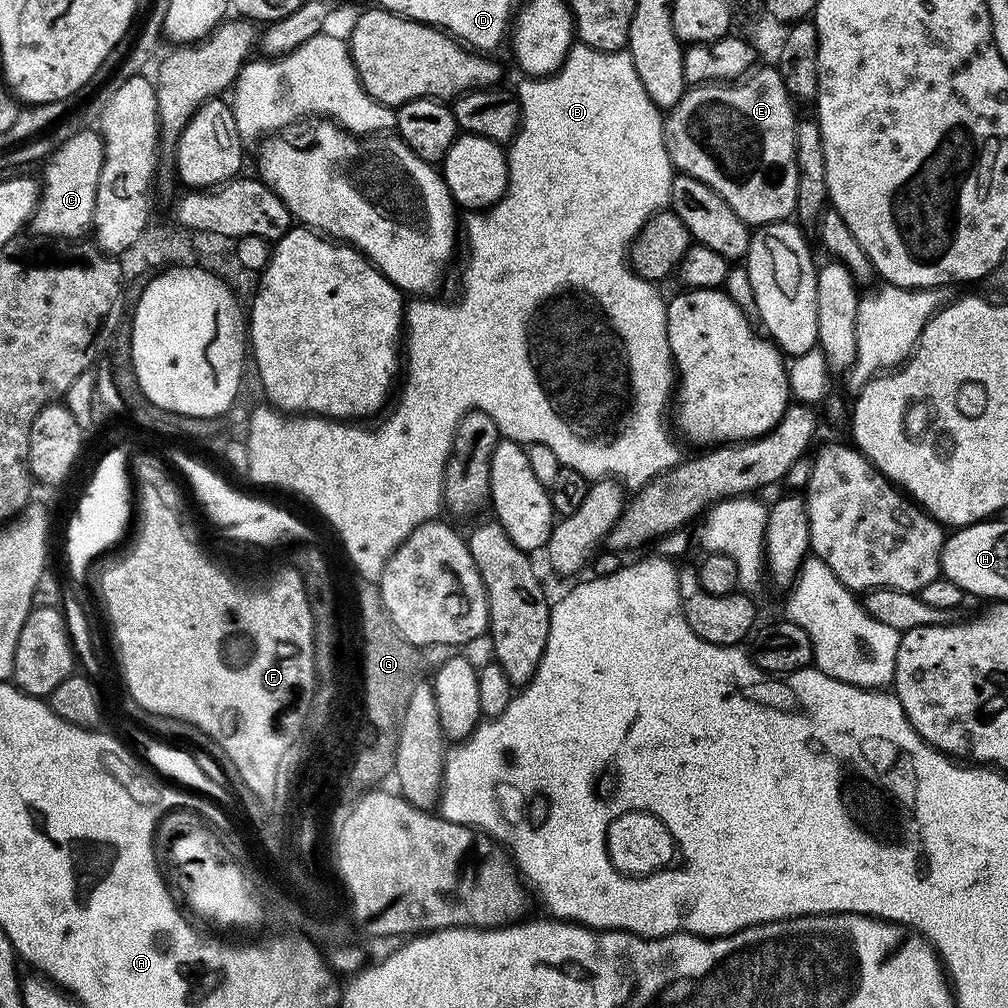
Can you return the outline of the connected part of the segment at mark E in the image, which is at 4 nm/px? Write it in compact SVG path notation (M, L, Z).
M768 66L768 68L757 67L747 76L742 76L735 82L713 82L689 87L683 98L678 102L678 106L667 109L664 116L664 141L666 142L666 150L672 159L673 169L677 173L690 178L698 178L703 184L710 186L710 190L718 193L728 203L730 210L734 210L734 214L738 214L738 218L742 218L742 222L746 225L777 224L780 220L788 220L796 211L796 195L798 194L798 170L796 169L796 122L798 113L792 107L794 107L794 101L789 96L779 72L772 66Z

